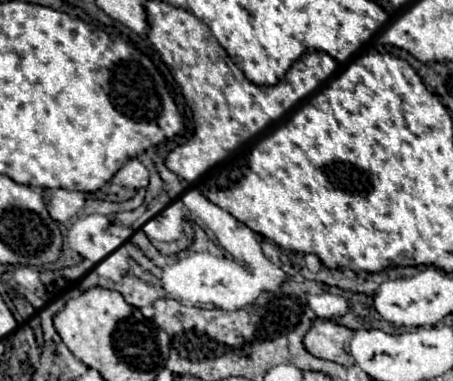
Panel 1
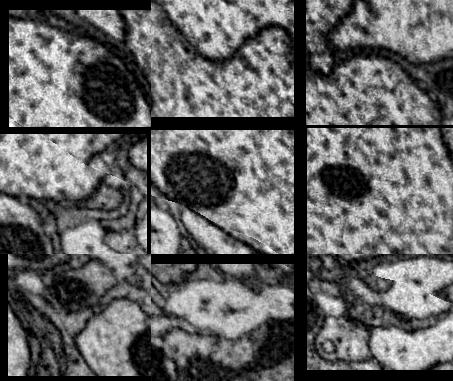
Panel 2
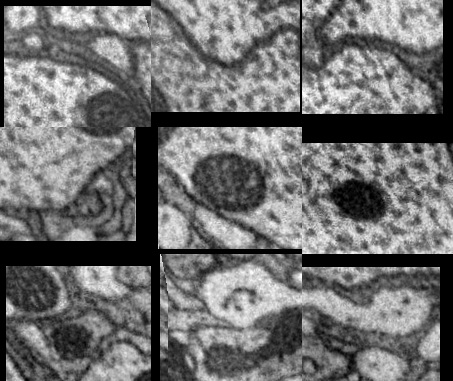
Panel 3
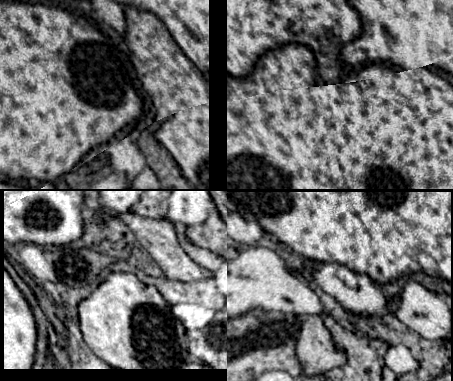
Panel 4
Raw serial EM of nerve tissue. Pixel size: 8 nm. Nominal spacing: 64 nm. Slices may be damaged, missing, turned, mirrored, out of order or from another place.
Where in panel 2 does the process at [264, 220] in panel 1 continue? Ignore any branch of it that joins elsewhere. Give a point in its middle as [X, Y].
[352, 169]

